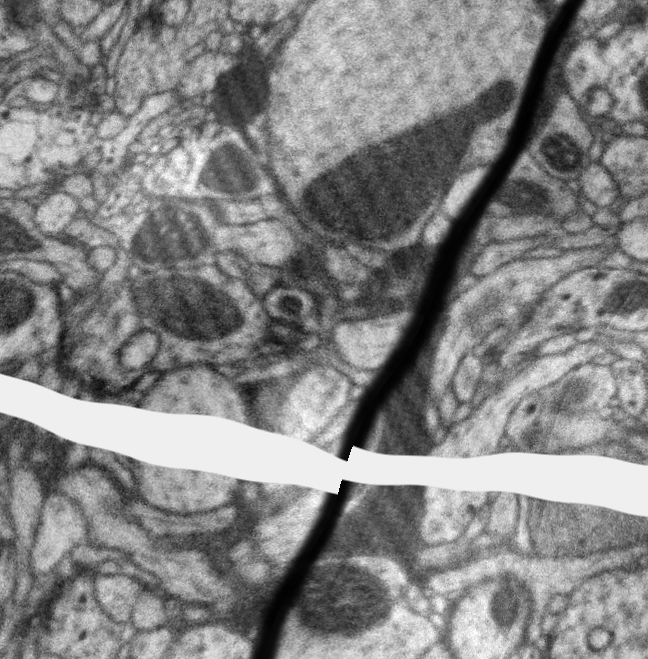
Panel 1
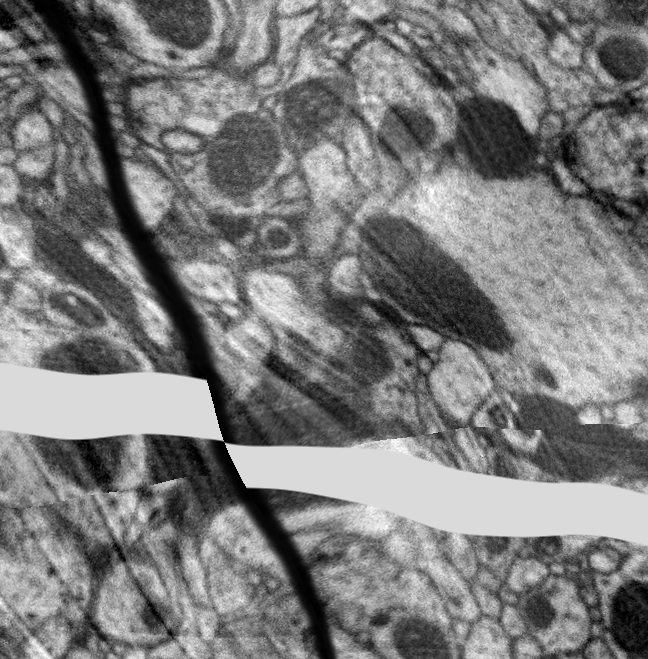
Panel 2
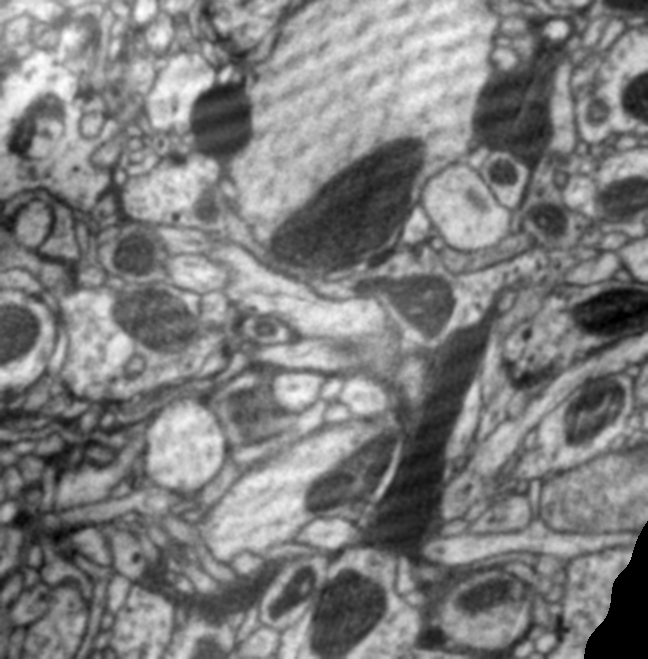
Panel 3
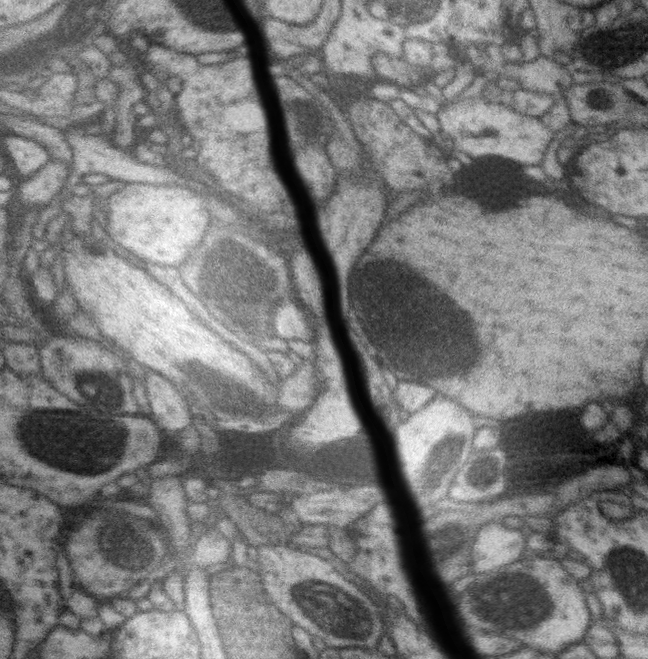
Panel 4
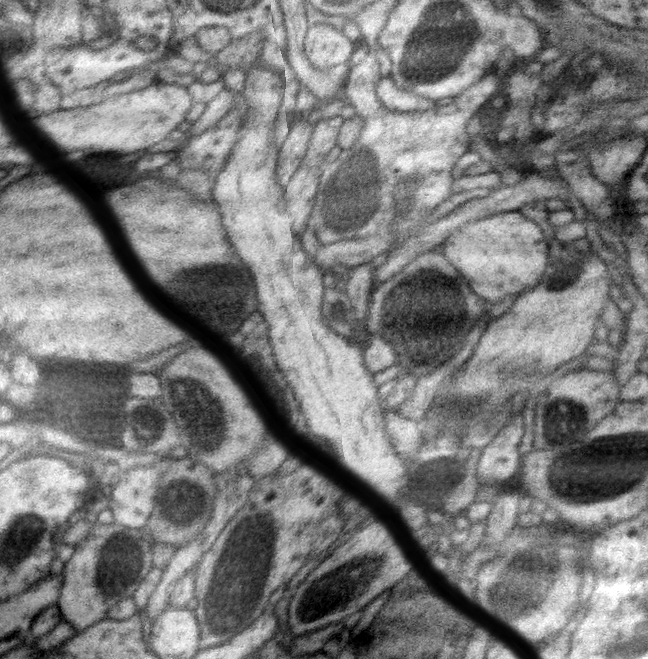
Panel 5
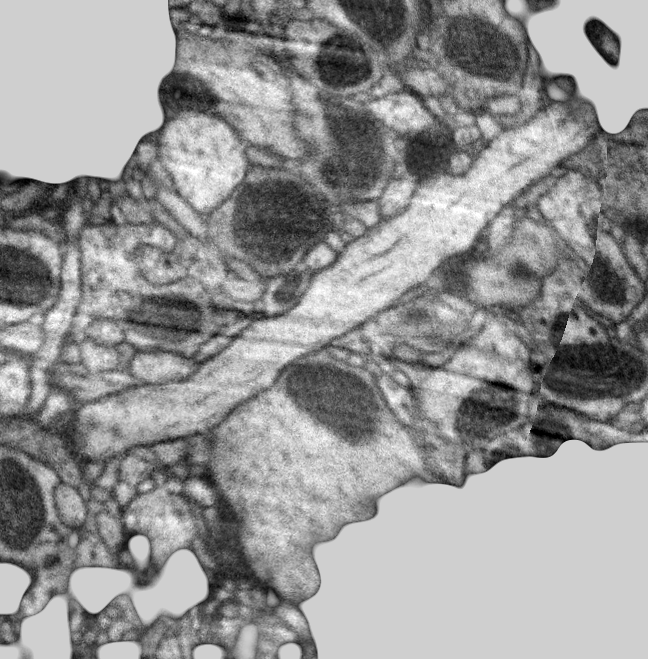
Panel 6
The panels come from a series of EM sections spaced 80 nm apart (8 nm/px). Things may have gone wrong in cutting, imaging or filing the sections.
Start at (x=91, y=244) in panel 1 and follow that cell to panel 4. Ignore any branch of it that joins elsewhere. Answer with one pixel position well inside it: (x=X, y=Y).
(x=286, y=40)

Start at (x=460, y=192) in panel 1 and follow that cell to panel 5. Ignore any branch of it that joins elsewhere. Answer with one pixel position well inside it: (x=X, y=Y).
(x=215, y=391)

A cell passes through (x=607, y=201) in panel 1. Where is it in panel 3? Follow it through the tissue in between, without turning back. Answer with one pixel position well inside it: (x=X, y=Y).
(x=580, y=193)

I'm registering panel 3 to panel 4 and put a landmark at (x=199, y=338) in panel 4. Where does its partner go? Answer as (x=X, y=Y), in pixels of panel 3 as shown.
(x=290, y=474)

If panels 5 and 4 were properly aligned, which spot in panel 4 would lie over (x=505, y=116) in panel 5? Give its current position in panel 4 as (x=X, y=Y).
(x=139, y=90)

